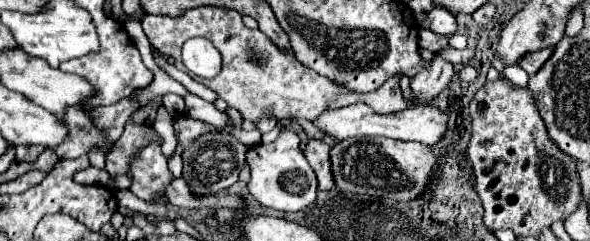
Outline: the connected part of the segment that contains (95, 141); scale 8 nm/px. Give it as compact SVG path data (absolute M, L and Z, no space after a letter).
M70 107L66 115L62 117L64 125L70 129L68 139L56 149L58 159L76 159L82 155L88 155L92 149L102 149L108 153L112 149L112 141L96 129L96 125L90 121L86 113L82 113L76 107Z

